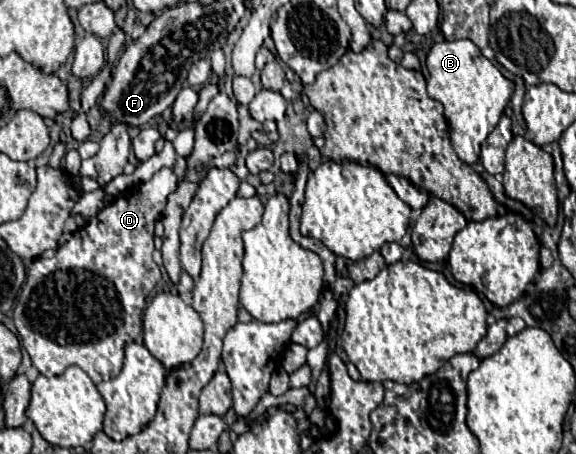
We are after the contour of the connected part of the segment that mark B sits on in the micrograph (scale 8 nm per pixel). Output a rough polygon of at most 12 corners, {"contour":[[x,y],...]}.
{"contour":[[471,40],[427,54],[441,102],[465,164],[513,96],[513,82]]}

